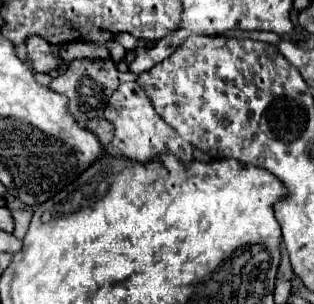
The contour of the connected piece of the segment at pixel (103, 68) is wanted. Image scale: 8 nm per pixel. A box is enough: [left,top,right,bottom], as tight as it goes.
[50,58,136,122]

